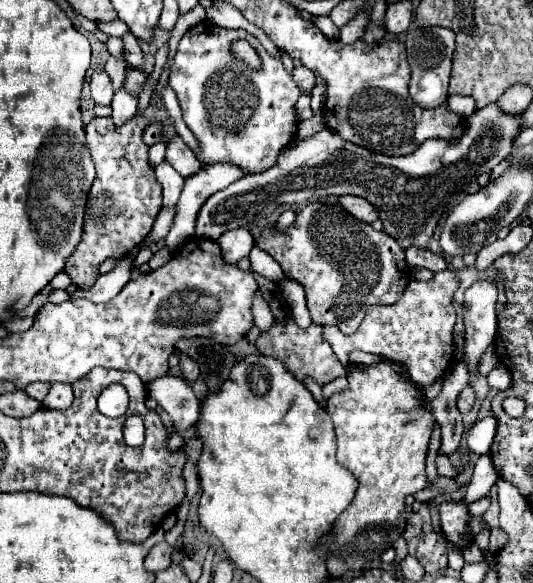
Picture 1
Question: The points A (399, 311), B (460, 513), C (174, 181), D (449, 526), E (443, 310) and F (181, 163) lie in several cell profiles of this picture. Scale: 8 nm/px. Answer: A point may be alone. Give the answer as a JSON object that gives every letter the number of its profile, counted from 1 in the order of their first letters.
{"A":1,"B":2,"C":3,"D":2,"E":1,"F":4}

